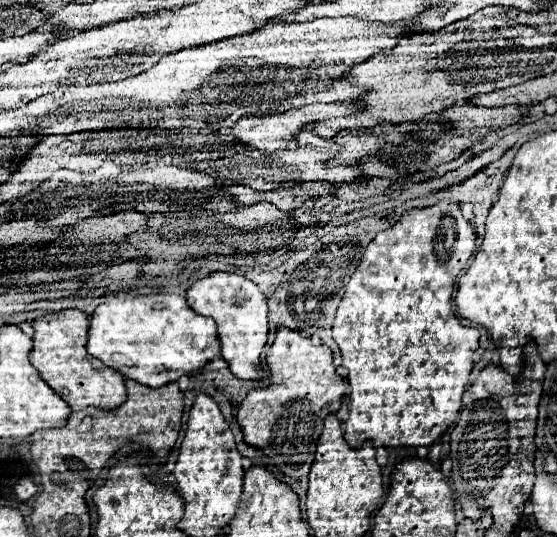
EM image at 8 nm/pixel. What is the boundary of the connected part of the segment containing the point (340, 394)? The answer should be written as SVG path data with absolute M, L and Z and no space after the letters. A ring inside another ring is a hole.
M280 328L276 332L274 344L268 350L266 362L270 368L270 386L248 392L238 408L238 422L248 446L268 446L268 438L272 438L272 426L276 426L276 418L284 414L284 406L288 406L288 402L308 402L308 410L316 414L316 422L340 410L342 398L346 396L346 384L336 374L328 346L314 346L312 340L302 332Z

